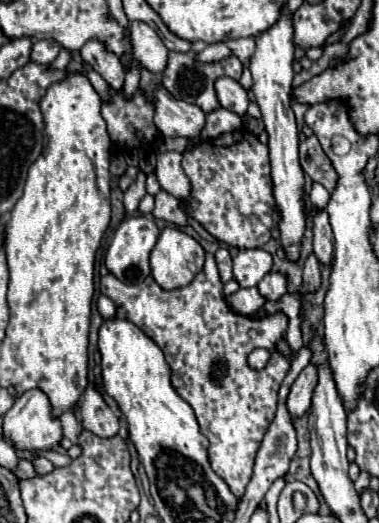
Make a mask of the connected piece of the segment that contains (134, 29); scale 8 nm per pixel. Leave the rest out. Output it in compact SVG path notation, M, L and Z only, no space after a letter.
M131 21L129 37L131 37L133 57L141 63L141 67L145 67L151 73L161 73L167 65L169 51L159 39L159 35L155 33L155 29L151 29L143 21Z

